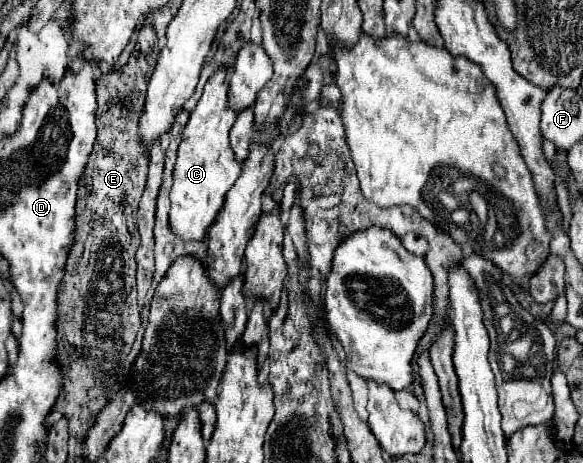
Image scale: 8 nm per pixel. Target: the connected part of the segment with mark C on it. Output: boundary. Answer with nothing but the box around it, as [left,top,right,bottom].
[169,68,241,240]

